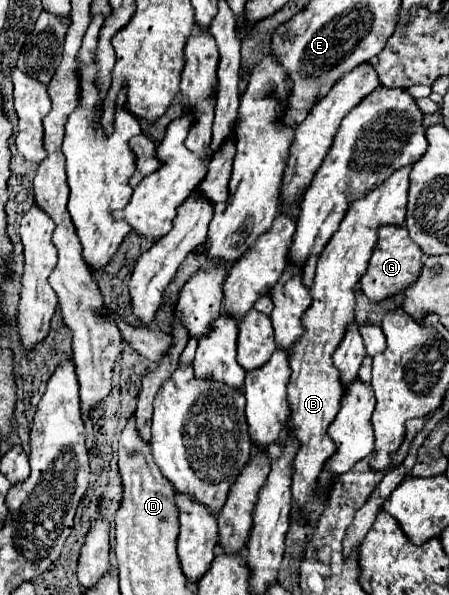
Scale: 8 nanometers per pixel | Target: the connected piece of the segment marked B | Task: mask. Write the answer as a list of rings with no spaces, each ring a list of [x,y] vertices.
[[[403,166],[393,172],[379,188],[375,188],[365,198],[351,204],[339,230],[331,236],[325,250],[317,260],[317,274],[311,286],[313,304],[303,314],[303,338],[291,350],[291,380],[287,384],[287,402],[291,402],[289,430],[299,438],[299,454],[295,454],[295,474],[291,474],[293,500],[299,508],[307,502],[317,500],[317,482],[323,472],[325,462],[335,454],[337,446],[329,438],[327,428],[333,422],[339,402],[343,396],[343,384],[339,382],[339,372],[331,360],[331,354],[345,336],[345,328],[353,322],[355,294],[353,288],[365,274],[367,262],[371,258],[369,248],[377,244],[377,230],[385,224],[403,224],[407,210],[407,190],[409,190],[411,166]]]

